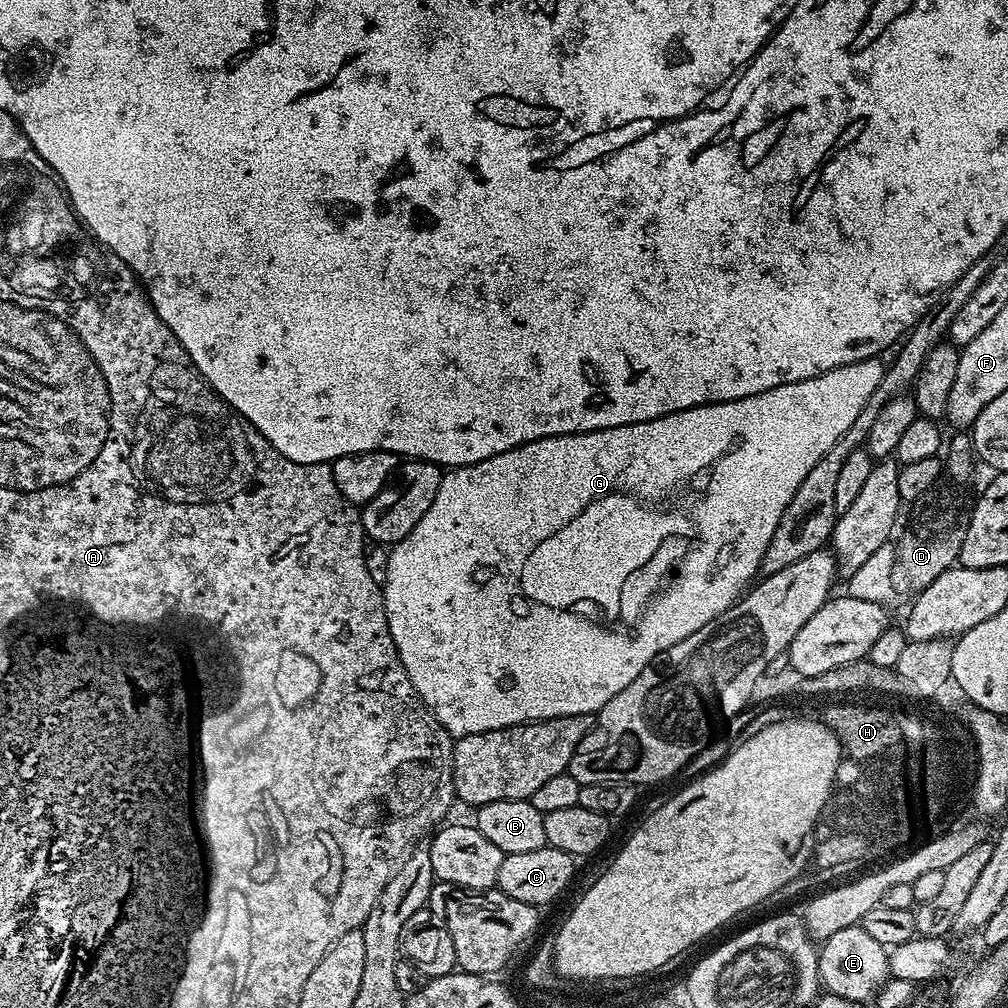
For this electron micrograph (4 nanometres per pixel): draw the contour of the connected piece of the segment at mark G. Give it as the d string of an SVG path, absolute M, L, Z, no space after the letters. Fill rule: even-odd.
M879 359L859 360L826 370L826 374L778 386L741 400L703 404L630 426L542 438L526 442L514 450L494 454L494 458L445 471L440 477L438 494L434 494L434 502L430 502L430 510L422 514L418 526L414 526L406 538L391 545L382 585L390 638L394 638L398 658L421 702L453 738L502 730L516 724L558 719L564 715L593 715L602 711L606 702L610 702L614 694L622 694L622 690L626 690L626 686L642 674L651 660L682 642L682 638L690 638L694 630L702 630L706 622L714 622L714 618L744 595L757 579L764 560L760 548L754 546L770 546L770 538L774 538L774 530L778 530L778 522L786 506L790 506L794 490L798 490L798 486L802 486L802 478L814 470L814 462L818 462L818 458L822 458L822 454L826 454L826 450L830 450L830 446L834 446L834 442L838 442L838 438L854 426L854 418L862 414L862 406L870 402L870 394L878 390L884 369ZM728 526L752 532L750 544L746 548L720 548L720 538L726 534ZM607 584L612 584L612 628L559 608L559 604L596 604L600 600L600 591Z

